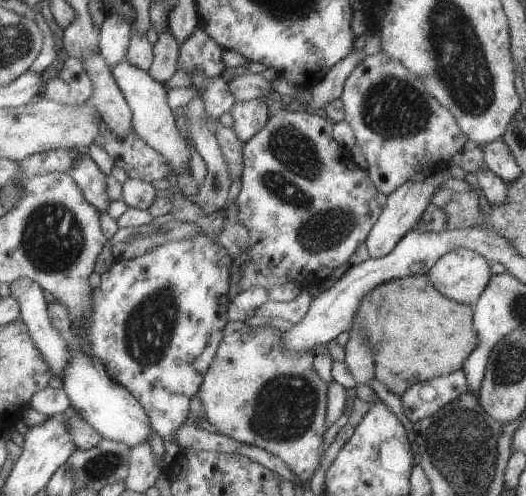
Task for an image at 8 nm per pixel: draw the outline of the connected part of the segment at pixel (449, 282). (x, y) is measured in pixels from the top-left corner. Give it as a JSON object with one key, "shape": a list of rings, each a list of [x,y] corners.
{"shape":[[[460,247],[441,256],[427,275],[440,294],[473,307],[493,276],[490,266],[481,254]]]}

